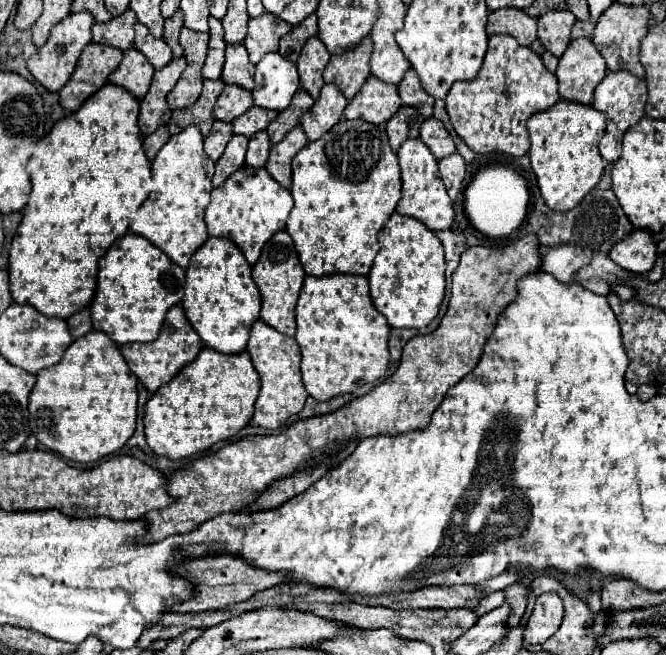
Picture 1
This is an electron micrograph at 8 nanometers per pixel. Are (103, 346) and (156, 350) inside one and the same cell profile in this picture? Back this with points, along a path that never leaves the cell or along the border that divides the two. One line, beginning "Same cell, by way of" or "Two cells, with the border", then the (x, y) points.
Two cells, with the border (120, 346), (121, 353), (123, 354), (123, 357), (125, 358), (125, 361), (127, 362), (129, 369), (131, 369), (131, 371), (138, 377), (139, 383)

